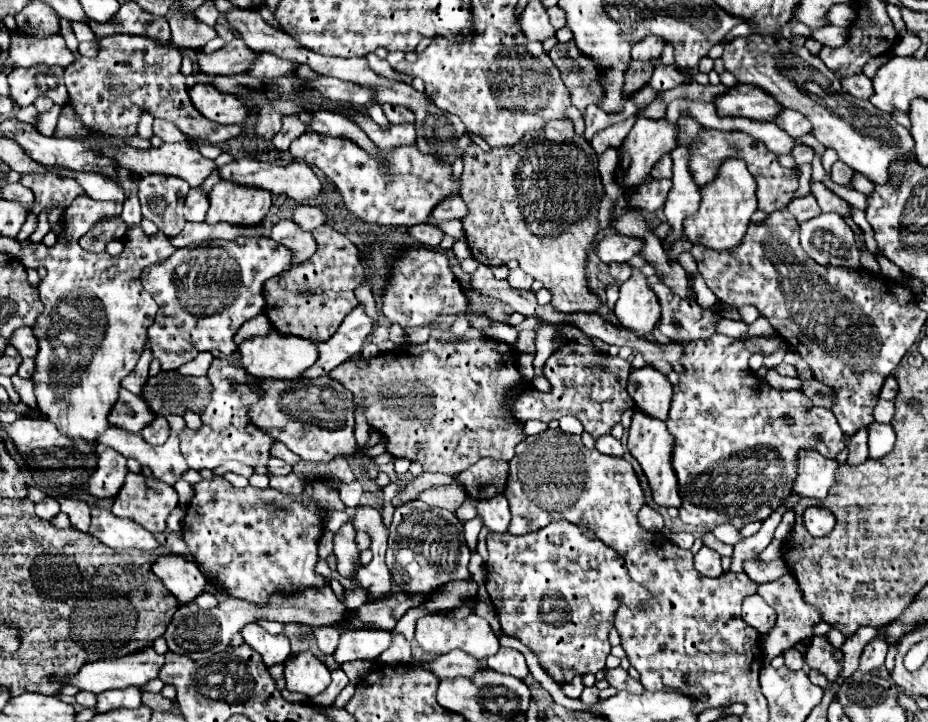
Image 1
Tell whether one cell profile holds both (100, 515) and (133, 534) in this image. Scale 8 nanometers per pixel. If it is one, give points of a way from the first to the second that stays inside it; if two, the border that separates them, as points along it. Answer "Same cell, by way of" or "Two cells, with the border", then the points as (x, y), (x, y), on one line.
Same cell, by way of (117, 526)

